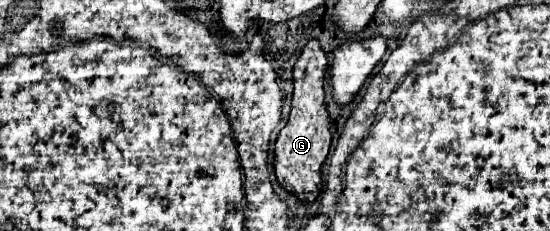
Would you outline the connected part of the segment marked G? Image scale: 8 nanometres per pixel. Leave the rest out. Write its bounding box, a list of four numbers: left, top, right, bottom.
[276,40,330,202]

